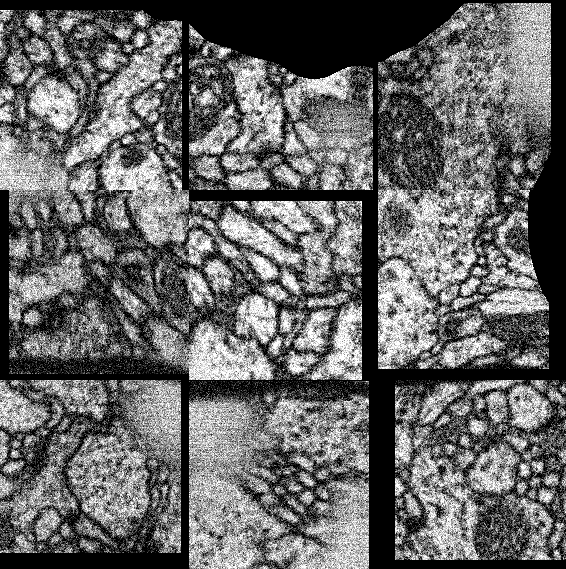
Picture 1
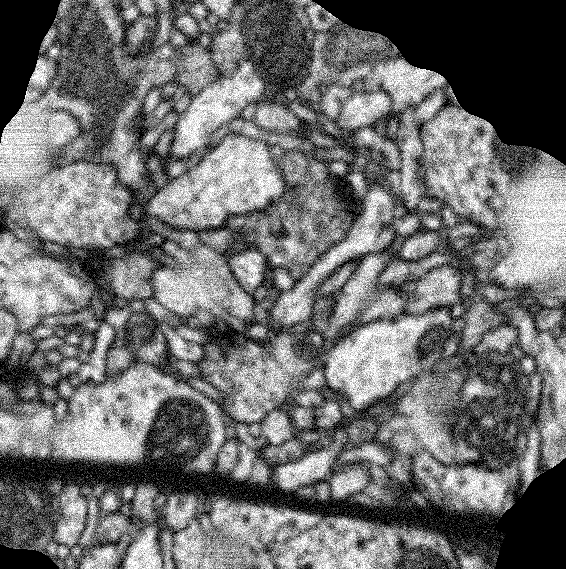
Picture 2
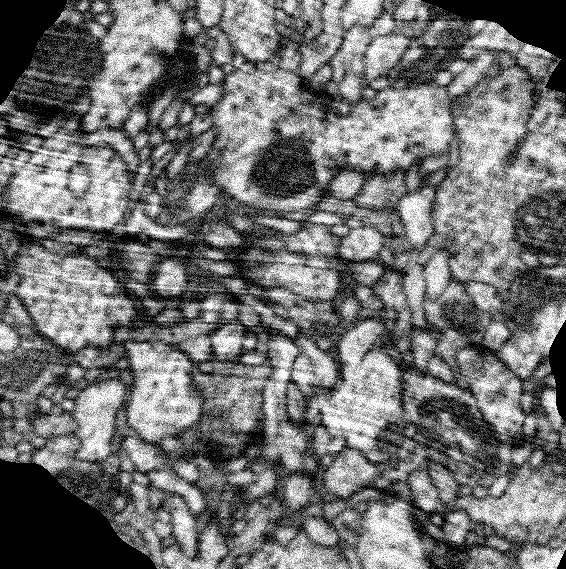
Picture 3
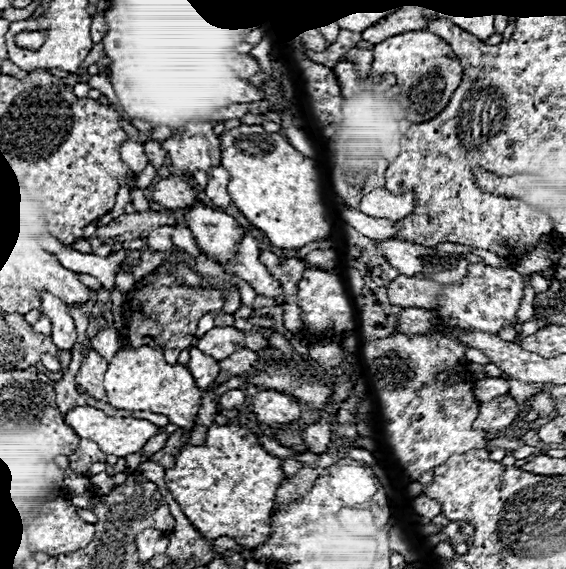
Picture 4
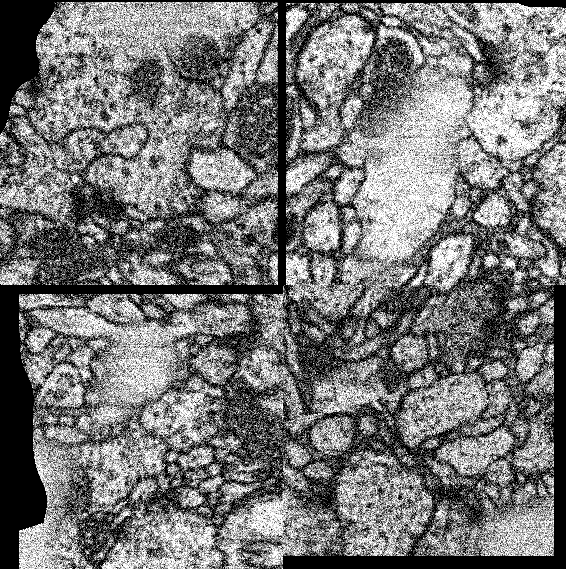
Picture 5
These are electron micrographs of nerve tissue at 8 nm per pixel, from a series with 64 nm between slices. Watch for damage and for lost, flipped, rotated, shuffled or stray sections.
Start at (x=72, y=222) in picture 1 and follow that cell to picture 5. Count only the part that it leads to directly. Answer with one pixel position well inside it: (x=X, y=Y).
(x=494, y=211)

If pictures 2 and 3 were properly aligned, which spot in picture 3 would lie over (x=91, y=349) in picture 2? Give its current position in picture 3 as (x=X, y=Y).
(x=171, y=150)

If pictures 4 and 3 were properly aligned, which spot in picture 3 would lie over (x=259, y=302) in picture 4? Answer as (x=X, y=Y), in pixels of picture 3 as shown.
(x=280, y=325)

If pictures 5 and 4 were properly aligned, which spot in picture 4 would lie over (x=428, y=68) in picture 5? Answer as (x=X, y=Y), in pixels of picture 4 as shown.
(x=250, y=57)

